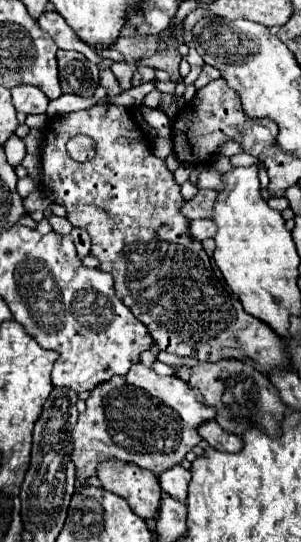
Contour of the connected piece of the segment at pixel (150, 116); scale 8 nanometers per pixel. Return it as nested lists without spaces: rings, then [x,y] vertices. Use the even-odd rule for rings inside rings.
[[[142,105],[142,117],[146,119],[148,125],[152,125],[158,131],[158,137],[170,137],[172,135],[172,125],[170,119],[166,117],[166,113],[162,109],[148,109],[146,105]]]

